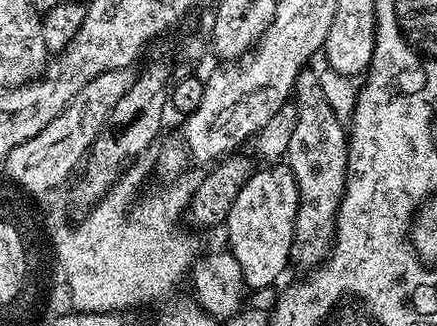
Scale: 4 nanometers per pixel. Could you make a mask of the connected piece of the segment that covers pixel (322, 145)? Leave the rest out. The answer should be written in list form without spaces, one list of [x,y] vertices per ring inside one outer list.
[[[303,68],[296,76],[292,105],[298,109],[298,119],[284,162],[290,167],[298,185],[298,219],[294,228],[299,239],[311,238],[318,242],[333,235],[342,193],[346,190],[348,132],[343,119],[338,118],[324,98],[319,75],[313,74],[310,68]]]

